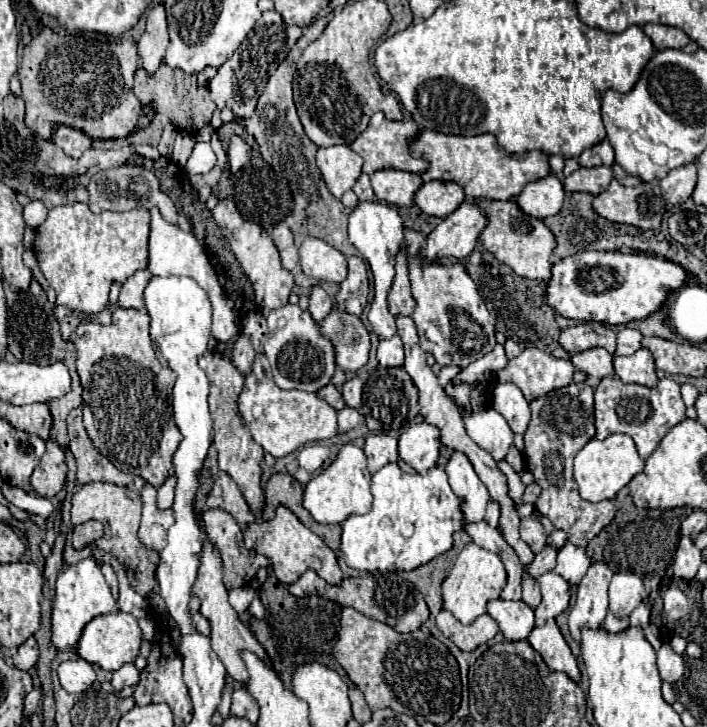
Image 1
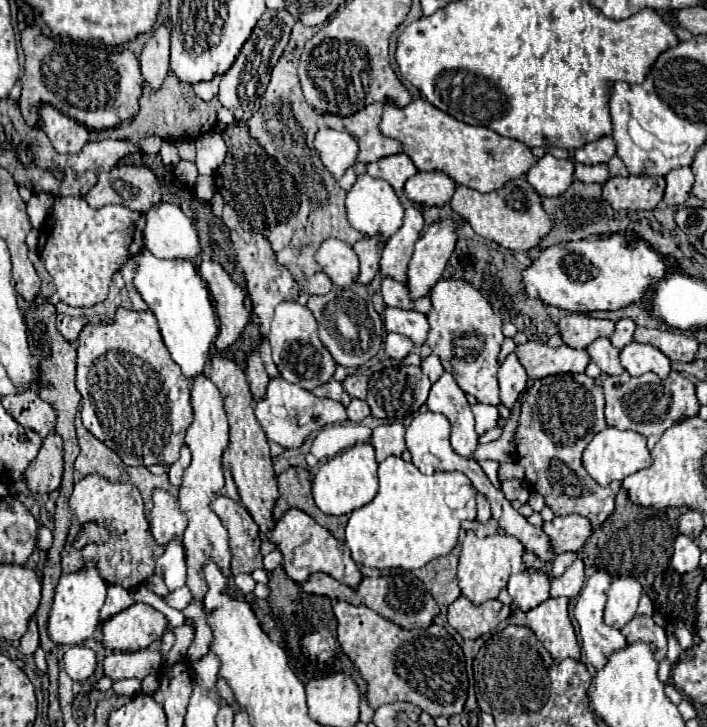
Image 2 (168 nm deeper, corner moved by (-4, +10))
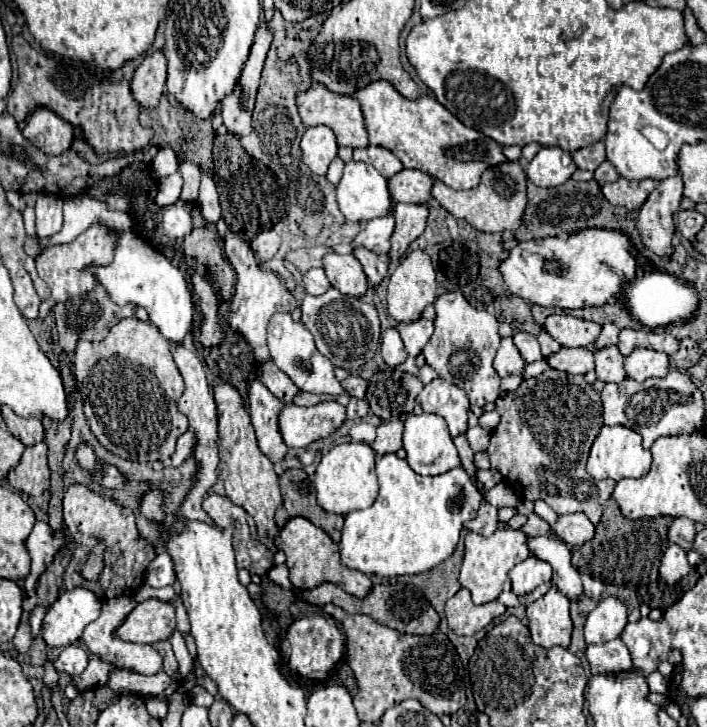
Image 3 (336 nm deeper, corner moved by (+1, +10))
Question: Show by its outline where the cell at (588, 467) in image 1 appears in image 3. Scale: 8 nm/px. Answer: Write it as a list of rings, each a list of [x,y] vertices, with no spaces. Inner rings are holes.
[[[603,425],[591,447],[587,461],[587,471],[593,475],[593,479],[613,479],[613,481],[621,481],[625,477],[637,479],[649,473],[649,469],[651,469],[651,453],[641,445],[639,433],[623,425],[613,425],[613,427]]]

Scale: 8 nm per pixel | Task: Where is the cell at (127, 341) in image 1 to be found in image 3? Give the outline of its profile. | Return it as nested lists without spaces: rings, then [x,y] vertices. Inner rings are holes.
[[[137,317],[121,319],[103,341],[79,341],[73,355],[73,365],[77,389],[83,395],[85,417],[95,439],[107,451],[137,463],[165,461],[173,455],[175,441],[189,429],[187,417],[177,409],[177,401],[183,395],[183,377],[169,351],[169,341],[165,341],[153,323],[143,323]]]

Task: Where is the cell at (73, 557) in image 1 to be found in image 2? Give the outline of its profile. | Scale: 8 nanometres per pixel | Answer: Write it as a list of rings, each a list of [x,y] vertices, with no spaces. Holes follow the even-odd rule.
[[[88,475],[74,485],[74,491],[70,495],[70,511],[72,511],[72,525],[62,551],[64,573],[80,569],[86,561],[94,561],[106,583],[120,583],[124,589],[134,589],[138,585],[144,585],[146,579],[154,575],[156,561],[164,553],[164,547],[158,545],[150,533],[142,495],[134,485],[112,483],[112,481],[106,481],[106,477]],[[86,521],[96,521],[106,525],[110,529],[110,539],[102,545],[94,543],[82,549],[74,549],[72,541],[78,529],[82,527],[82,523]]]

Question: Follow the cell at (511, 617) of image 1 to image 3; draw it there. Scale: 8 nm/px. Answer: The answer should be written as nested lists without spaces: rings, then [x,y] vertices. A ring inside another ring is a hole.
[[[529,555],[525,561],[517,563],[509,577],[513,581],[513,591],[515,595],[525,595],[529,591],[533,591],[535,587],[539,587],[545,581],[551,581],[551,565],[547,561],[541,561],[533,555]]]

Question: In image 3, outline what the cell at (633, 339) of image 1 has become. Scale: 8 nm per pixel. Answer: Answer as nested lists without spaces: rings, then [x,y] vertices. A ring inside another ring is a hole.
[[[607,323],[607,325],[603,325],[603,329],[601,329],[601,333],[599,333],[599,337],[597,337],[597,341],[593,343],[591,349],[597,351],[597,349],[617,345],[617,337],[619,337],[619,329],[613,323]]]

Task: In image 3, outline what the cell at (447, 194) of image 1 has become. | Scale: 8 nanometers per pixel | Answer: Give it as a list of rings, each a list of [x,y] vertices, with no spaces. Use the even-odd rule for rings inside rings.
[[[401,169],[387,179],[387,187],[397,203],[427,203],[431,197],[433,177],[419,169]]]

